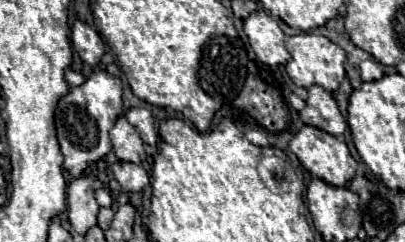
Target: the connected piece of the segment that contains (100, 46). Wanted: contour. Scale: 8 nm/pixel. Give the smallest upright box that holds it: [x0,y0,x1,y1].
[72,20,104,66]

